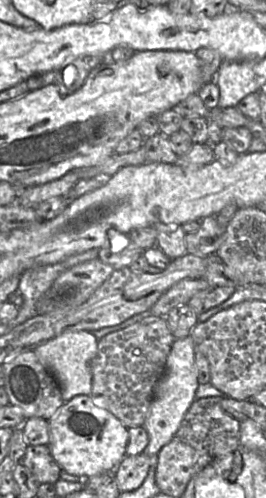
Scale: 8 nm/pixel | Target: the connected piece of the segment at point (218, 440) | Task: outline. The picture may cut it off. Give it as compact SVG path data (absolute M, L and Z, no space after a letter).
M196 398L186 412L175 437L212 457L221 457L235 451L240 446L240 421L224 411L222 399Z

